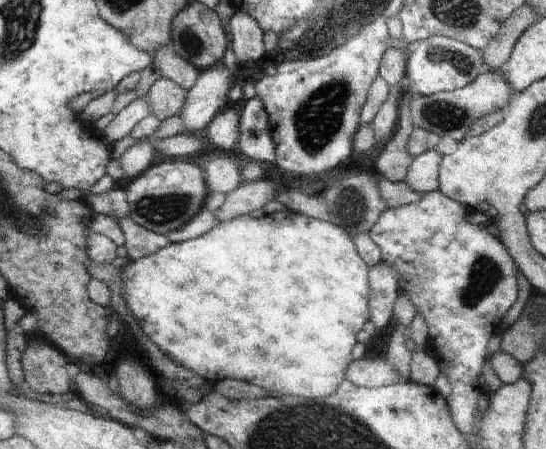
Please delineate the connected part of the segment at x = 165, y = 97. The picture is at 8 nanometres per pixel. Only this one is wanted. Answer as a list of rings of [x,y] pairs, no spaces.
[[[160,76],[147,92],[145,100],[151,108],[151,114],[164,121],[179,115],[185,108],[188,91],[169,78]]]

